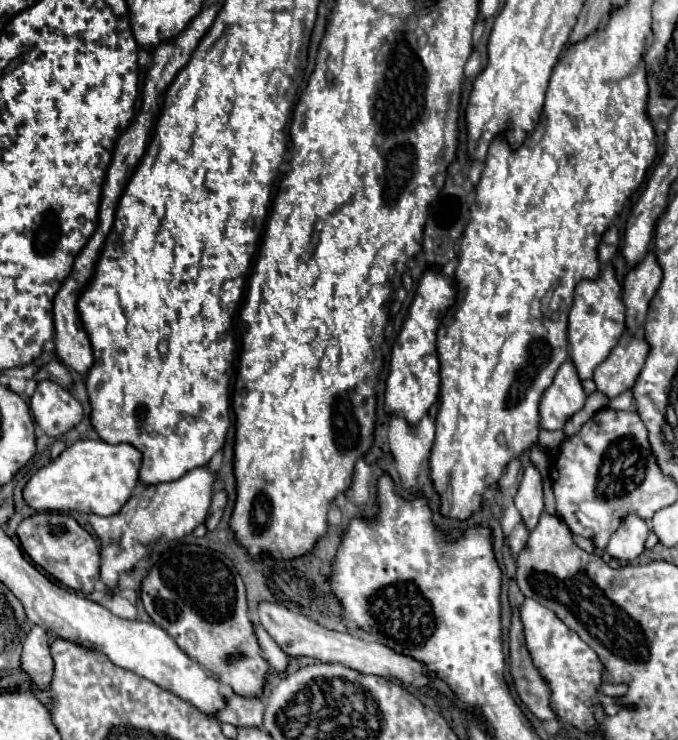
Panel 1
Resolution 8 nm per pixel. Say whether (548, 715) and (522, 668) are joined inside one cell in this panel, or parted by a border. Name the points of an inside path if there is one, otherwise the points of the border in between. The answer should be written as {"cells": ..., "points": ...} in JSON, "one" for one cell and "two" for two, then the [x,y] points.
{"cells":"one","points":[[541,695]]}

